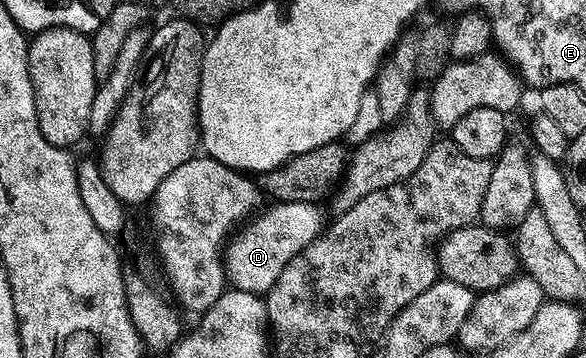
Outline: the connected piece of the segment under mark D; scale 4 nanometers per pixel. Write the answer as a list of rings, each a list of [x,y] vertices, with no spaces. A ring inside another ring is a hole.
[[[307,202],[276,203],[255,225],[232,241],[226,257],[227,280],[236,291],[264,297],[275,286],[279,274],[311,241],[327,228],[327,219],[317,204]]]

